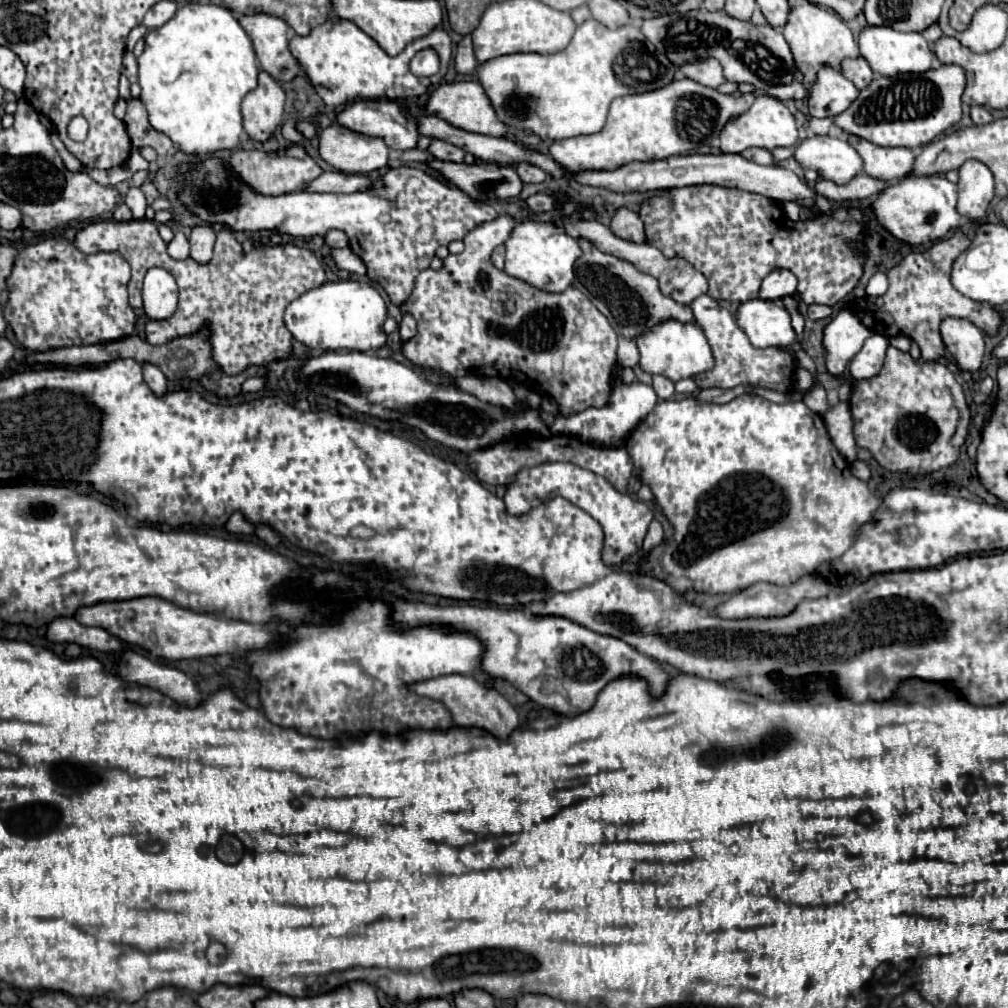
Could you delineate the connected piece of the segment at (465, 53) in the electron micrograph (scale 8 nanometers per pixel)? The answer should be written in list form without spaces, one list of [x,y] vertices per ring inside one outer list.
[[[465,35],[459,45],[457,45],[457,53],[455,53],[455,69],[461,75],[471,75],[477,69],[477,59],[473,55],[473,47],[471,47],[471,37]]]

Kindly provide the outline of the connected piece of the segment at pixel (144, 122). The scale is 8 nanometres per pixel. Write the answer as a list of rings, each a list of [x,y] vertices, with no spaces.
[[[123,75],[119,79],[119,95],[121,99],[127,101],[127,113],[125,113],[125,127],[127,127],[127,133],[131,137],[131,145],[137,149],[137,147],[153,147],[157,151],[157,155],[167,155],[167,151],[173,147],[171,139],[167,139],[167,135],[155,131],[151,125],[149,125],[149,113],[145,109],[145,105],[141,103],[141,99],[135,99],[131,97],[129,93],[129,81],[127,77]]]

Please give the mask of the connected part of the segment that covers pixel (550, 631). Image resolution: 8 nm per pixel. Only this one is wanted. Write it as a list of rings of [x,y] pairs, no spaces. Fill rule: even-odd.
[[[381,593],[395,607],[399,623],[447,623],[459,631],[471,631],[485,643],[483,669],[515,685],[529,695],[539,707],[559,715],[575,717],[593,707],[599,691],[619,677],[643,677],[653,697],[661,697],[671,681],[659,663],[641,655],[627,643],[615,637],[593,633],[569,619],[559,617],[531,617],[523,611],[481,609],[481,607],[439,607],[425,603],[411,603]]]

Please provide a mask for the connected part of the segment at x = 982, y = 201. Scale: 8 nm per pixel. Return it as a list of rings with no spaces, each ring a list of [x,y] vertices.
[[[971,159],[963,163],[959,169],[959,203],[957,211],[971,223],[979,223],[985,213],[989,203],[993,201],[993,175],[987,165]]]

